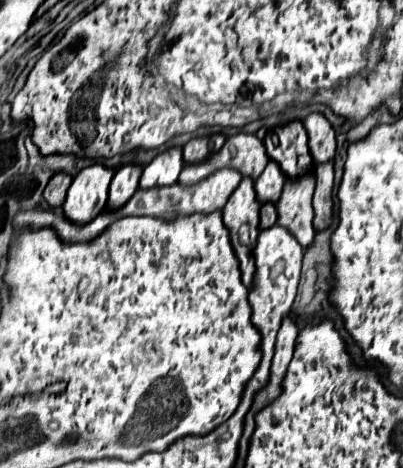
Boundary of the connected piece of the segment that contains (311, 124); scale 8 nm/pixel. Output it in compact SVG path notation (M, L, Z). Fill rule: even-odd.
M312 113L304 121L304 129L308 133L308 149L312 153L314 163L322 165L334 161L336 133L332 125L320 113Z

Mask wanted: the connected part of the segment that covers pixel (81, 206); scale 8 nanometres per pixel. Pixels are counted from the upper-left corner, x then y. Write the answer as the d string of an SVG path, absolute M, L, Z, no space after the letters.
M92 165L84 171L80 171L70 189L68 197L62 205L64 217L76 221L76 225L84 225L84 221L92 221L100 209L106 207L108 199L108 185L112 181L114 171L106 169L102 165Z

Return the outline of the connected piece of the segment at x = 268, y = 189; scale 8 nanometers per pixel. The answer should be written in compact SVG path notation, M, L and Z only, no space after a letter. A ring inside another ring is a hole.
M268 163L264 173L254 181L254 189L256 189L256 197L260 203L276 203L280 193L282 193L282 187L286 183L286 177L284 173L280 171L278 165L272 165Z

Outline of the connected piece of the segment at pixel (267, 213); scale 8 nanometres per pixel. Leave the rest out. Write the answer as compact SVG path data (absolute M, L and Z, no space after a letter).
M272 203L260 207L260 229L268 229L276 223L276 207Z

